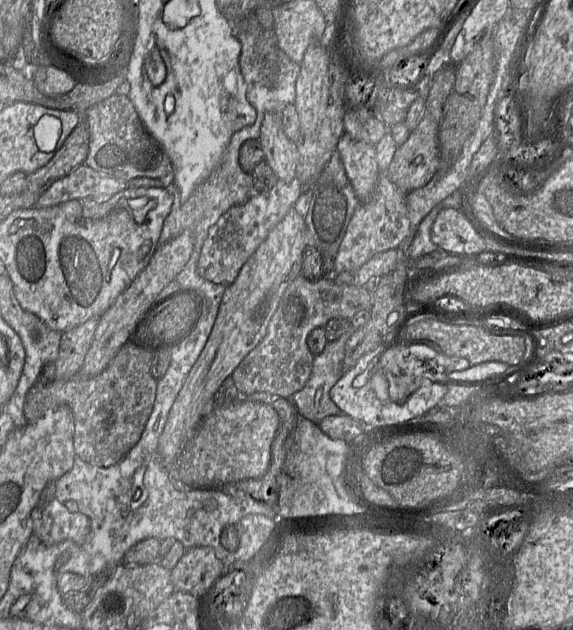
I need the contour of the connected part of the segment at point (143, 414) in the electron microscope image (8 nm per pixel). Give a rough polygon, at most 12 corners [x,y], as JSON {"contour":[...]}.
{"contour":[[125,343],[94,377],[35,384],[34,423],[68,406],[77,457],[108,467],[152,413],[153,354]]}

